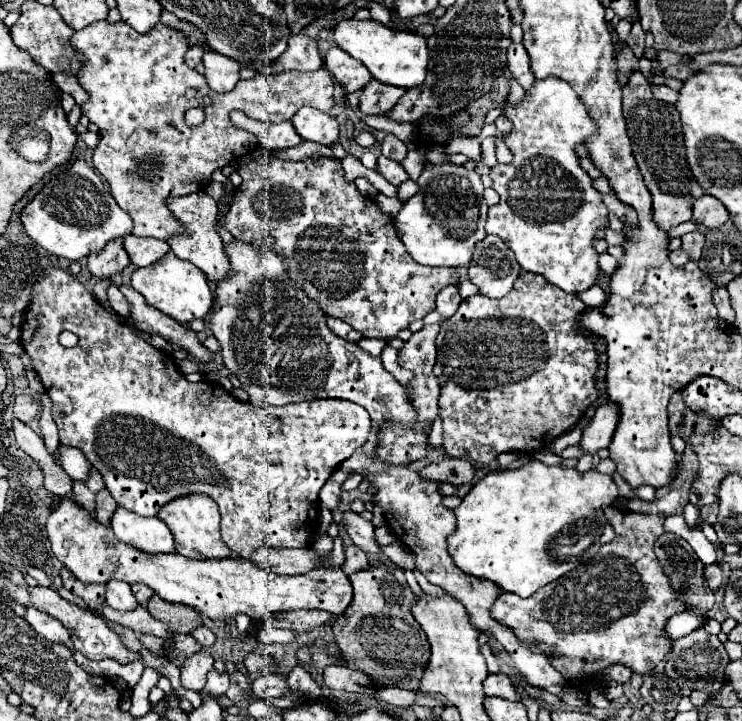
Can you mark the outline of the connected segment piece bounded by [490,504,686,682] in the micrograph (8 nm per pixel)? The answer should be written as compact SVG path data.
M604 506L604 516L616 532L616 538L604 544L604 554L592 558L588 564L580 564L570 570L556 582L540 588L530 598L520 598L512 594L500 594L490 614L492 618L510 628L520 642L530 648L538 648L546 656L554 656L552 666L564 676L566 682L578 678L590 678L598 674L602 668L612 664L622 664L632 668L632 672L646 674L654 670L670 652L670 638L664 632L664 624L670 616L686 610L686 600L672 590L668 574L660 568L660 562L654 554L654 542L664 534L664 516L662 514L626 514L618 506Z

